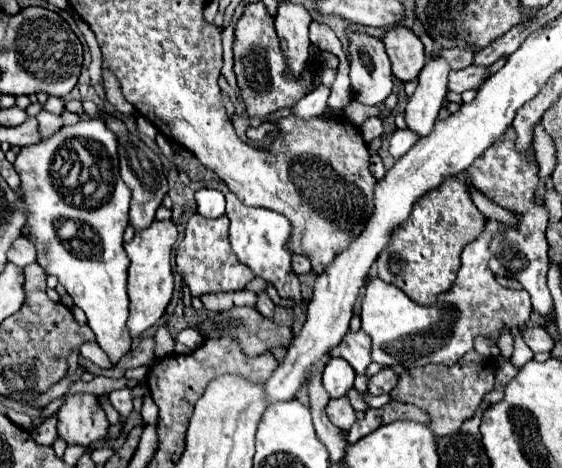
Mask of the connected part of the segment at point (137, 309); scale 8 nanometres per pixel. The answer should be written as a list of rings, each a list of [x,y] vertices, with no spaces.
[[[155,220],[149,228],[135,232],[133,240],[125,244],[125,252],[131,260],[129,266],[129,284],[127,284],[127,292],[129,292],[129,320],[127,320],[127,328],[131,338],[141,336],[141,332],[145,332],[147,328],[151,328],[153,324],[157,324],[157,320],[163,316],[171,294],[173,294],[173,270],[171,270],[171,250],[173,244],[177,240],[177,228],[171,220]]]

